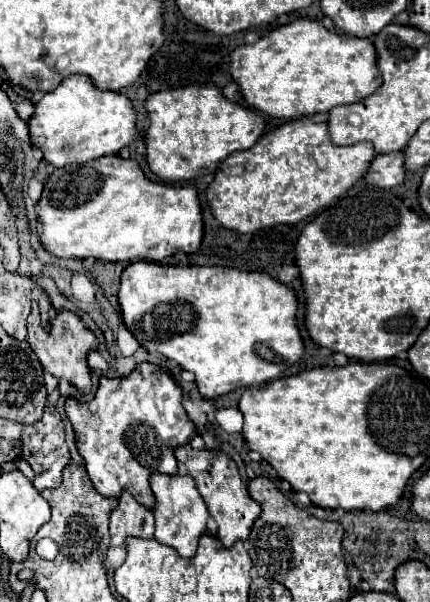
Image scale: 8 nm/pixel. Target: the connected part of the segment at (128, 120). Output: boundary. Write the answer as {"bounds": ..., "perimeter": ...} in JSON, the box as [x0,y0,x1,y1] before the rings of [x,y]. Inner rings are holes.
{"bounds":[29,75,137,167],"perimeter":[[[71,75],[35,103],[29,133],[33,145],[43,151],[45,161],[55,167],[65,167],[65,163],[83,163],[115,155],[135,141],[137,111],[129,97],[115,91],[101,91],[87,75]]]}

